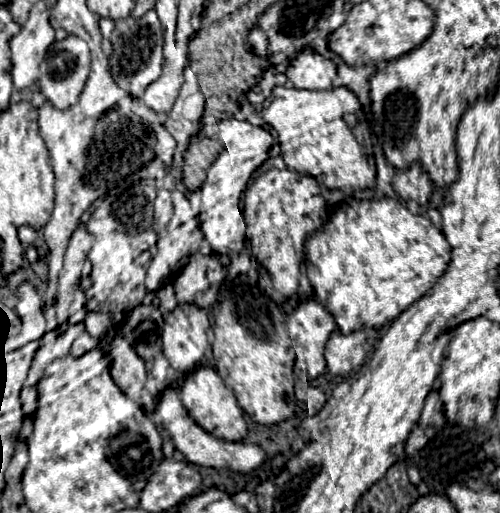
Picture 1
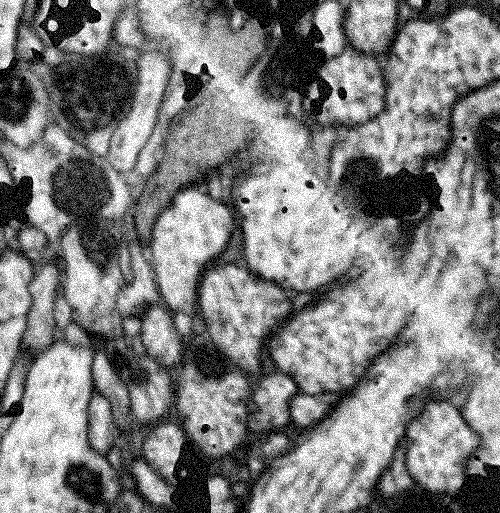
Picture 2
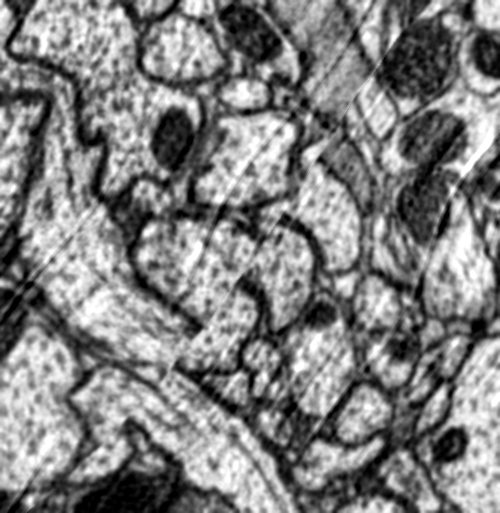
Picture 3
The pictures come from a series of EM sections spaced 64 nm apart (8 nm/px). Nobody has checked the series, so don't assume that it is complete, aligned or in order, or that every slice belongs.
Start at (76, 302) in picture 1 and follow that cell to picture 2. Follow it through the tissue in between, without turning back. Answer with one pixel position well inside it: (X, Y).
(62, 310)

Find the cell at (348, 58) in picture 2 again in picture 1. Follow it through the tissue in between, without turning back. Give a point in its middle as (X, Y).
(386, 25)

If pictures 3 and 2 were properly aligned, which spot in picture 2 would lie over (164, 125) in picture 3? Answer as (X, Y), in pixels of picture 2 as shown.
(366, 168)

